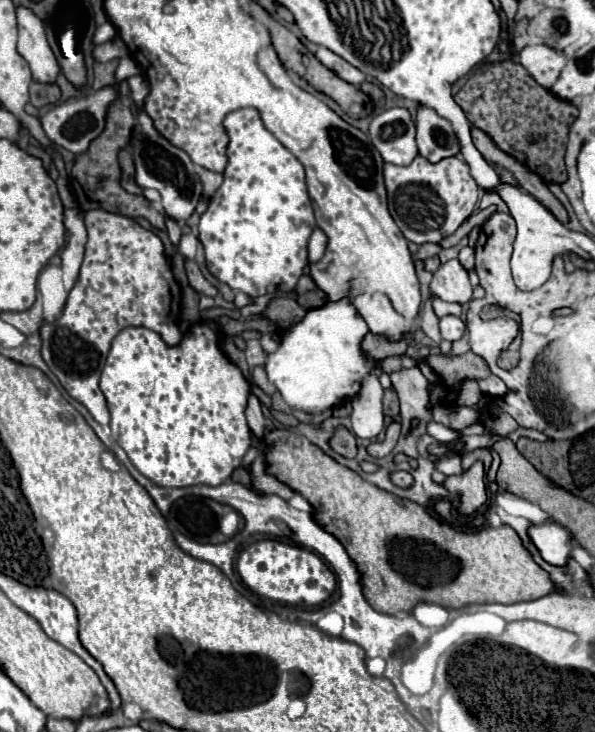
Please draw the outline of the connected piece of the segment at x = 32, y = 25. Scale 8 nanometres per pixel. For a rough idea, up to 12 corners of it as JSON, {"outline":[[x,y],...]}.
{"outline":[[24,7],[18,17],[18,53],[32,81],[54,83],[60,65],[44,23]]}

